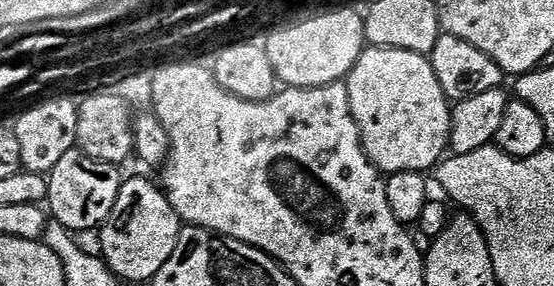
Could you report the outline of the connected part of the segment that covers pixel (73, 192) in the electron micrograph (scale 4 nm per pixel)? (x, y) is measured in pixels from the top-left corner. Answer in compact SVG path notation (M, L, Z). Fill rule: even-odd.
M78 147L65 151L57 167L53 167L47 177L45 205L50 216L75 235L86 229L98 230L109 219L113 203L117 203L117 195L125 180L124 174L119 172L120 166L93 159L93 155L85 155Z

